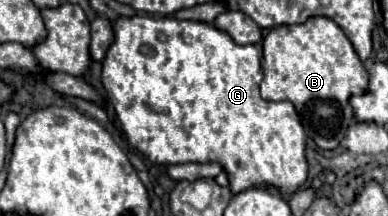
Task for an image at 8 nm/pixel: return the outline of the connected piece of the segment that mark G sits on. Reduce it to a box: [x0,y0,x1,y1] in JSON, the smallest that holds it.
[103,16,309,194]

